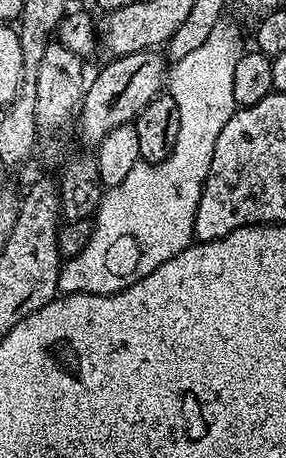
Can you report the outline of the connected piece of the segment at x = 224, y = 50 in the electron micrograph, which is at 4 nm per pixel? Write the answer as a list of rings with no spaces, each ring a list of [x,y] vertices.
[[[224,19],[213,27],[209,39],[201,43],[189,55],[174,62],[169,69],[169,92],[177,103],[177,115],[181,115],[181,127],[177,127],[177,143],[173,151],[163,161],[140,163],[125,175],[121,183],[110,186],[99,201],[99,208],[93,214],[91,238],[89,243],[75,257],[68,257],[60,264],[57,287],[59,293],[92,293],[109,295],[120,293],[134,281],[145,279],[161,263],[173,259],[192,244],[195,235],[195,216],[197,203],[201,203],[201,191],[213,163],[213,147],[217,147],[217,135],[221,135],[225,123],[237,108],[233,99],[233,67],[237,59],[245,52],[245,45],[239,38],[239,29],[230,19]]]

